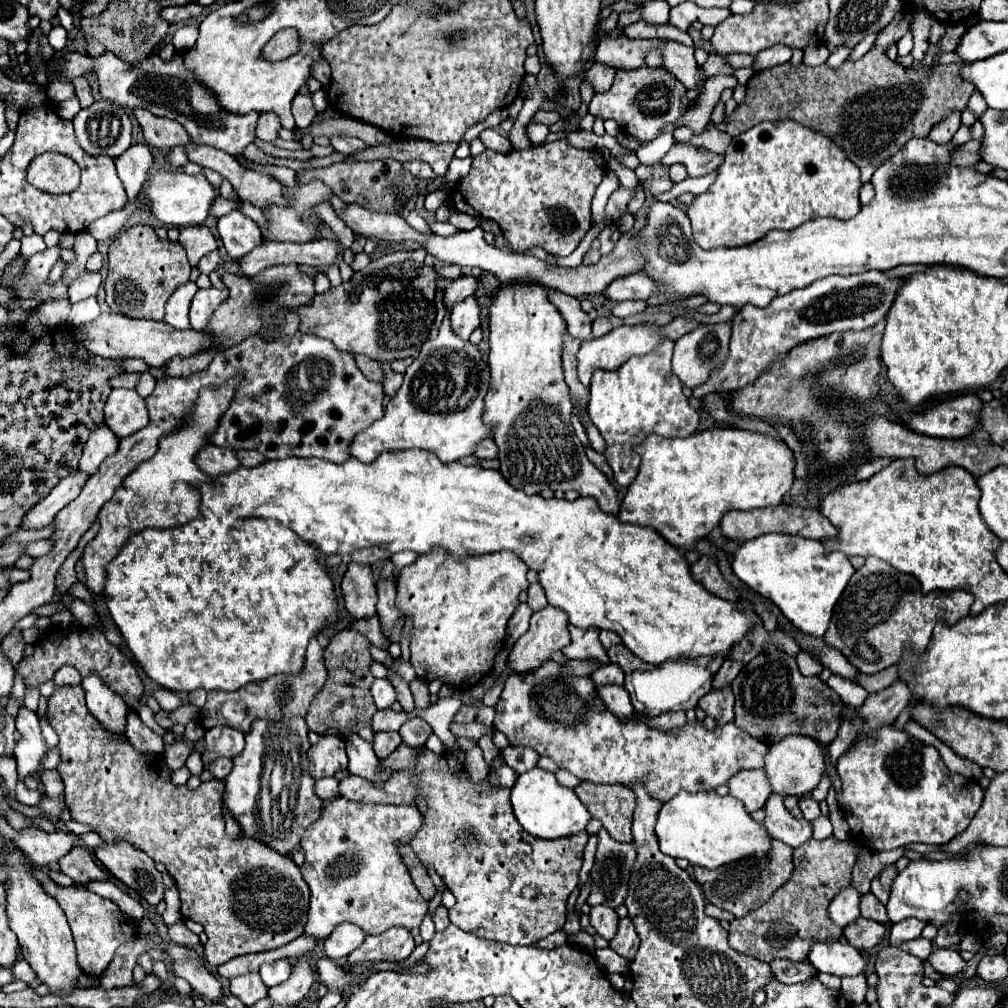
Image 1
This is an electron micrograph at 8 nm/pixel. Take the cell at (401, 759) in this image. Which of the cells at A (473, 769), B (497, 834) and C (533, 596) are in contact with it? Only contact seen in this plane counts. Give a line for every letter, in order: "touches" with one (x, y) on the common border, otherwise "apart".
A: apart
B: touches (409, 768)
C: apart

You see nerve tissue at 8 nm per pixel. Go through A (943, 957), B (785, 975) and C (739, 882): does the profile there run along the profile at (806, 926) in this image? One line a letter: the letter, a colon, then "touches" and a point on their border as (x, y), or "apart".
A: apart
B: touches (787, 959)
C: touches (775, 890)

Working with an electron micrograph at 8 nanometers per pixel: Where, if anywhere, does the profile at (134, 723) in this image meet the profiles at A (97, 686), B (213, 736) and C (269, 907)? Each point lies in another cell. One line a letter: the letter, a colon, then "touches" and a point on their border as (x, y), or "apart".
A: touches (125, 721)
B: apart
C: touches (133, 745)

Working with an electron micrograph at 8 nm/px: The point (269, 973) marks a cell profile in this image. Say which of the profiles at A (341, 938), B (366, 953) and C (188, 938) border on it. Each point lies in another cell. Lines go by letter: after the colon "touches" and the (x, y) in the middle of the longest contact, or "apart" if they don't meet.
A: apart
B: apart
C: apart

